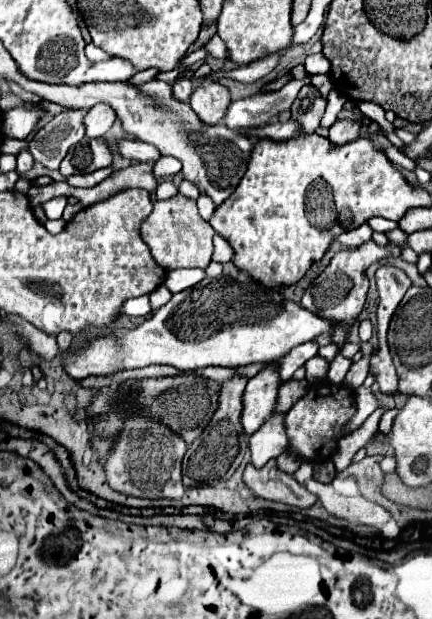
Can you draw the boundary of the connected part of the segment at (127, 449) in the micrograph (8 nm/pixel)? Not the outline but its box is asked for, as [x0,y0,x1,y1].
[105,415,187,499]

